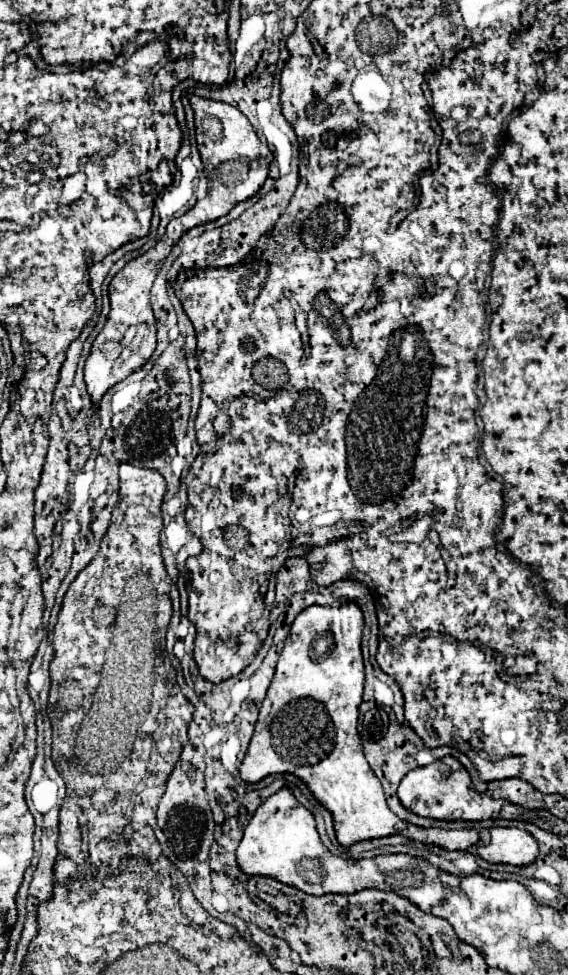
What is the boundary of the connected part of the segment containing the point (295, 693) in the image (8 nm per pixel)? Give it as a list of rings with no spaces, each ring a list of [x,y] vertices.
[[[354,602],[338,608],[310,606],[296,616],[276,664],[276,674],[260,706],[256,730],[240,766],[240,778],[244,782],[260,782],[268,774],[278,772],[298,776],[318,802],[332,812],[334,830],[342,846],[400,834],[414,842],[434,844],[444,850],[474,852],[488,862],[514,866],[532,864],[538,856],[538,842],[526,830],[490,828],[490,840],[486,844],[480,840],[478,830],[420,828],[402,822],[388,808],[382,784],[364,758],[357,730],[358,706],[365,683],[365,666],[360,652],[362,628],[362,610]]]

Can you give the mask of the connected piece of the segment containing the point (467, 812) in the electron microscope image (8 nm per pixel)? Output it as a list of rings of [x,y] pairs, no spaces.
[[[452,756],[436,760],[430,766],[410,770],[398,786],[398,798],[404,808],[424,818],[436,818],[436,820],[488,820],[488,818],[520,820],[522,818],[536,826],[542,826],[542,810],[524,810],[520,806],[510,804],[508,800],[494,800],[488,798],[486,794],[476,792],[472,788],[468,770]]]

